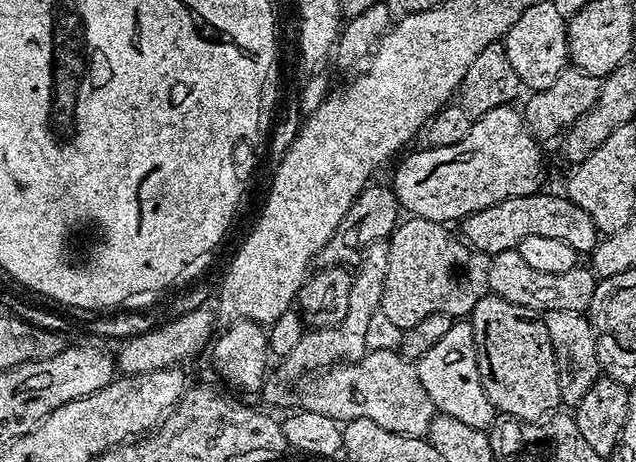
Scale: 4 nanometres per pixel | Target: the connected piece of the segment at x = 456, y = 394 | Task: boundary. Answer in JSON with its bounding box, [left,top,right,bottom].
[415,321,495,430]

